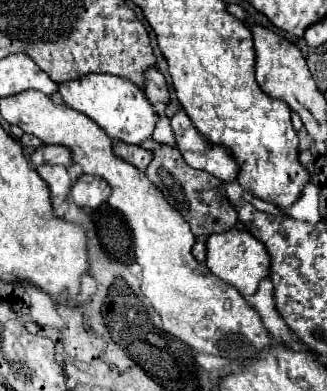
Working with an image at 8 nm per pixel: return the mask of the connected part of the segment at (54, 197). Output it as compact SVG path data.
M37 166L35 170L47 182L47 186L49 186L53 208L57 208L59 204L63 204L65 198L67 198L69 188L73 184L73 180L69 178L67 170L63 166Z

